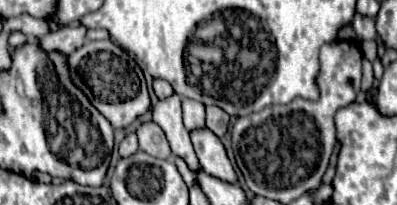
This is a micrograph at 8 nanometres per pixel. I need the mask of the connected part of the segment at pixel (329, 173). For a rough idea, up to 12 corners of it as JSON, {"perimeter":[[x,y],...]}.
{"perimeter":[[337,142],[330,158],[323,184],[331,183],[336,173],[340,143]]}

